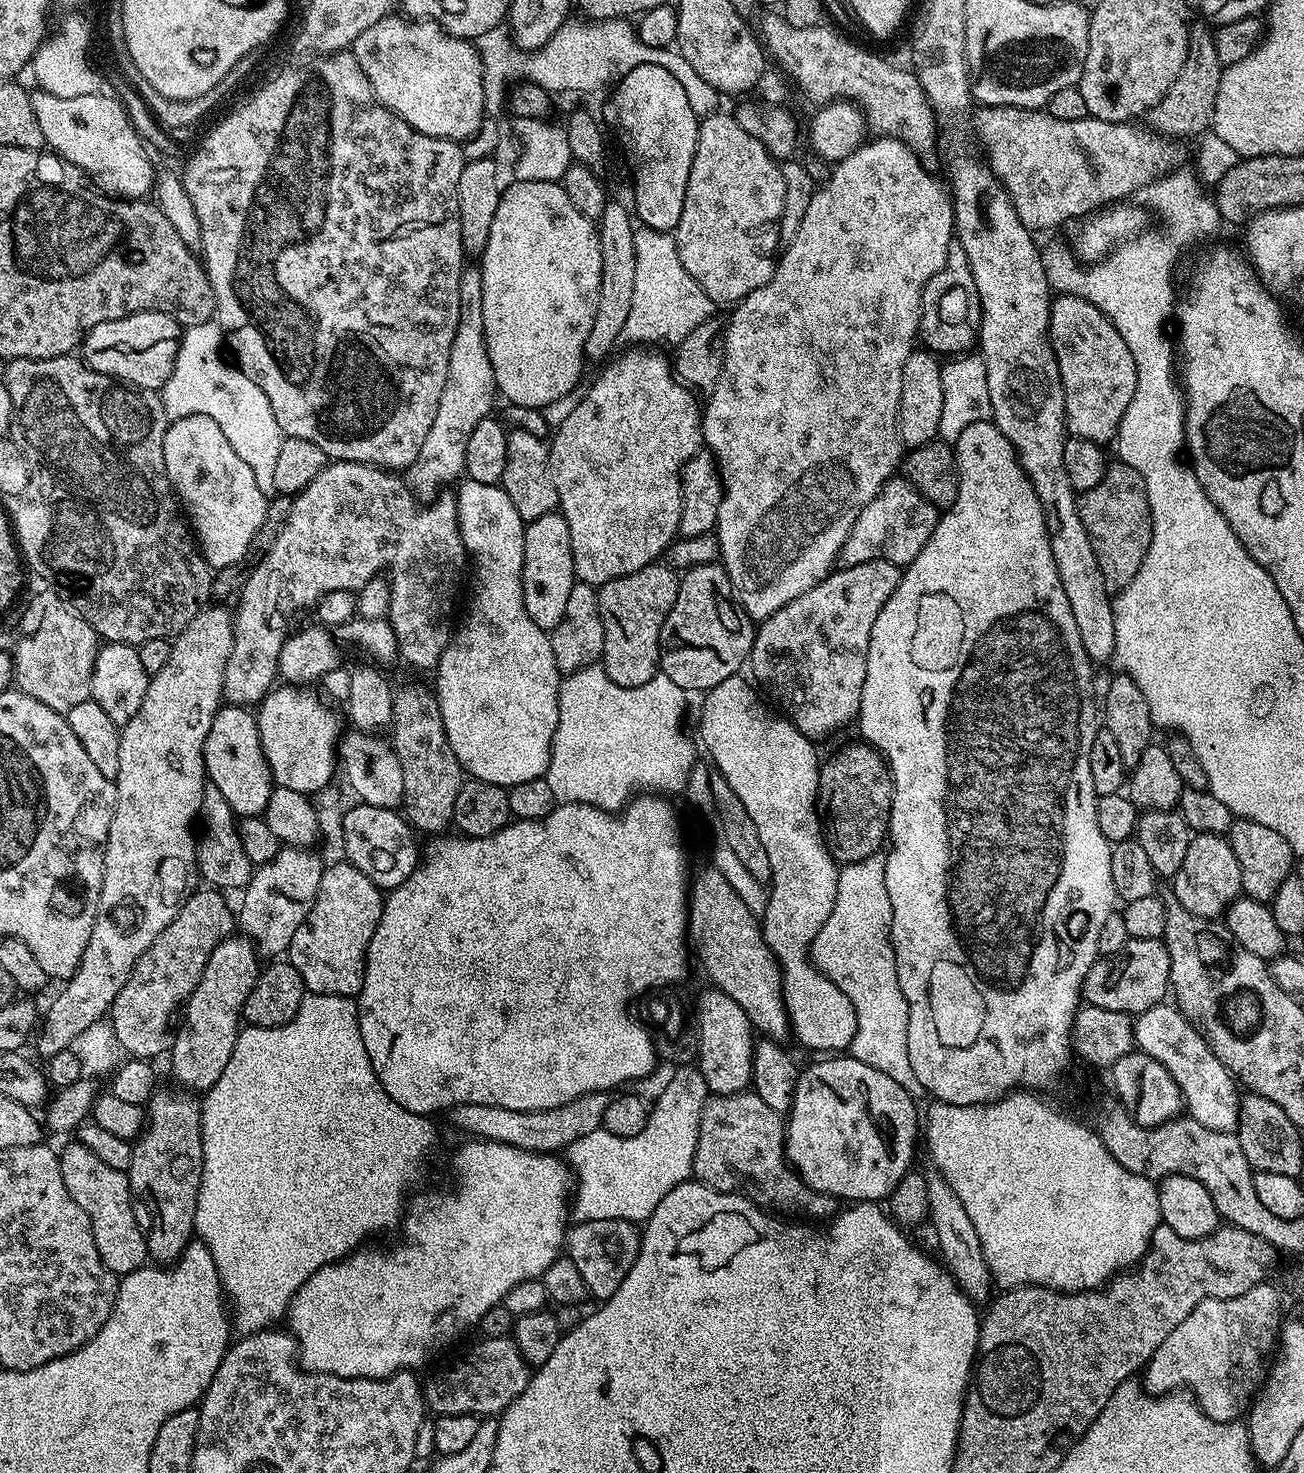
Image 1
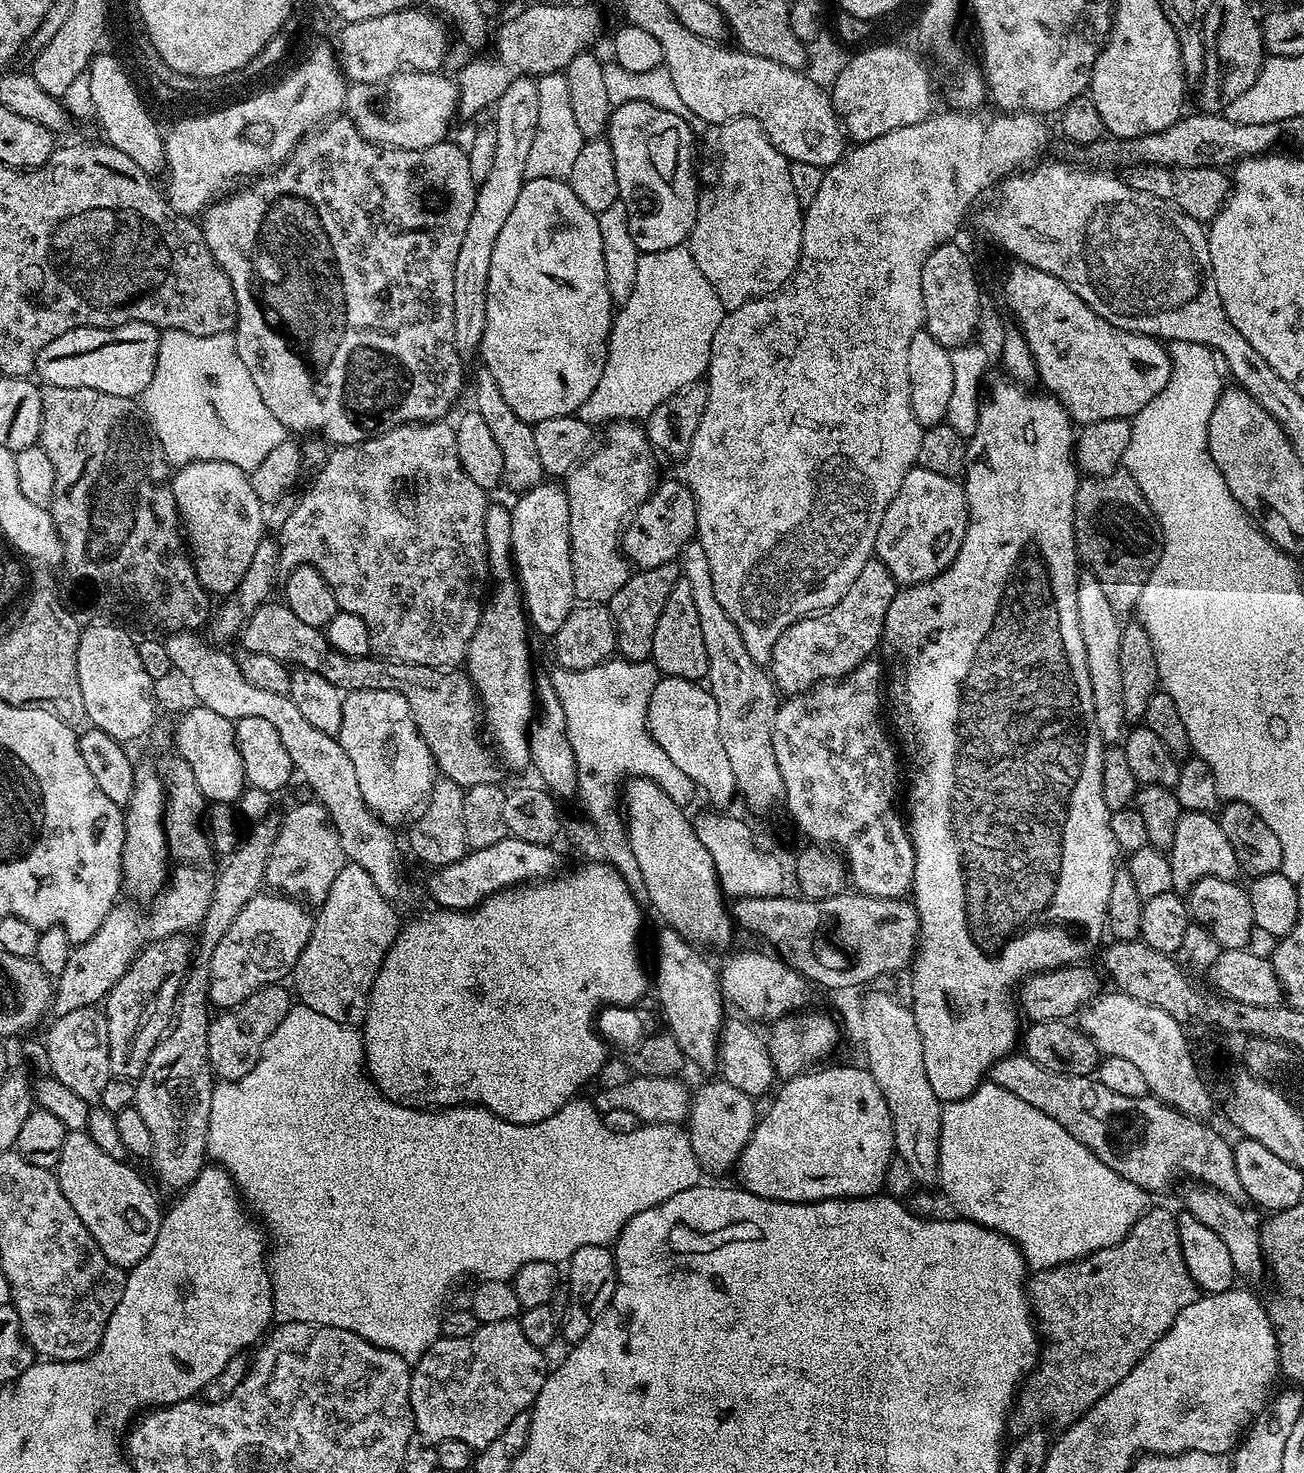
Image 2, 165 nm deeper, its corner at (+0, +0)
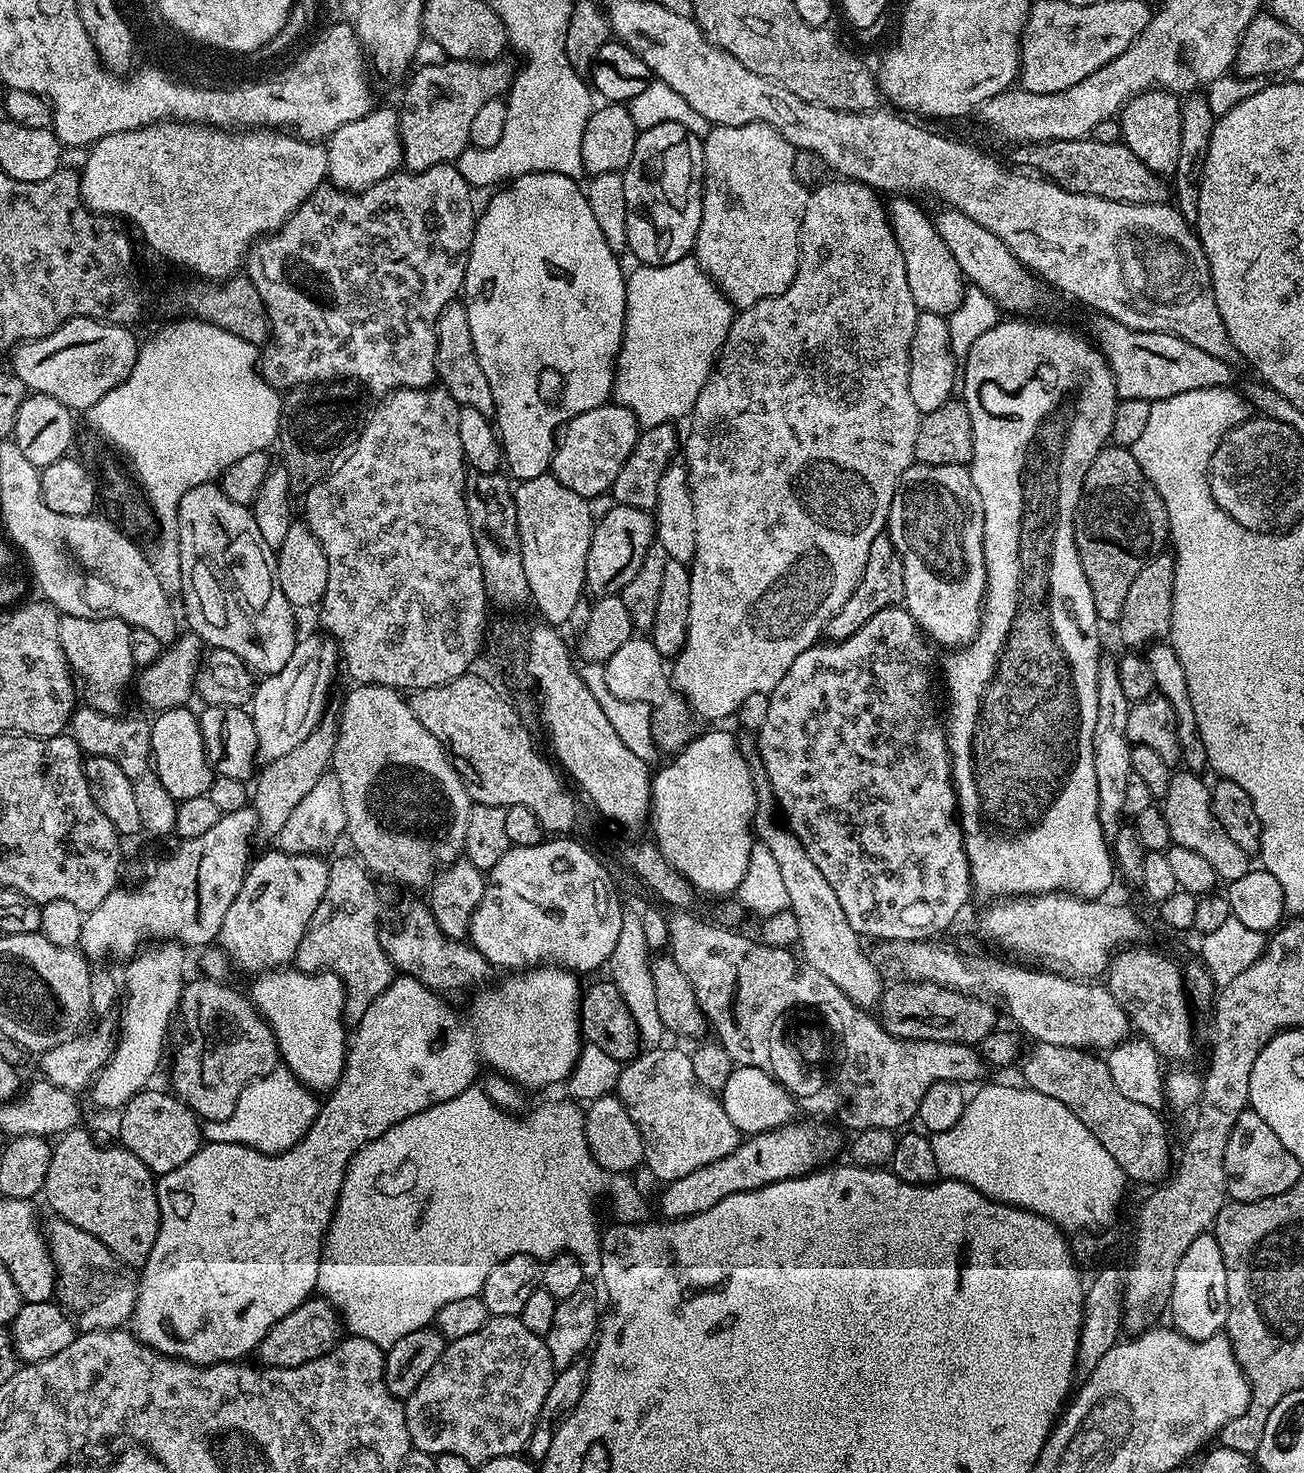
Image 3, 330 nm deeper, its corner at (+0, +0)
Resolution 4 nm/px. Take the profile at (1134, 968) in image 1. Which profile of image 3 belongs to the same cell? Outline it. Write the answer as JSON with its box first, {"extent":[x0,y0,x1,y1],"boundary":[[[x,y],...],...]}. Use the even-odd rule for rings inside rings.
{"extent":[878,980,997,1045],"boundary":[[[925,980],[919,982],[892,982],[884,989],[878,1005],[878,1019],[890,1035],[900,1040],[929,1040],[930,1042],[958,1042],[959,1044],[979,1045],[986,1034],[997,1027],[996,1012],[987,999],[977,995],[968,996],[953,988],[943,988],[941,984],[931,984]]]}

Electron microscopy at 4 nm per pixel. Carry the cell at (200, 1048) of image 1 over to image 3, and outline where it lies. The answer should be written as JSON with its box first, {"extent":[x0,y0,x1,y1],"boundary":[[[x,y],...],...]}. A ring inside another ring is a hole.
{"extent":[218,850,329,974],"boundary":[[[273,850],[265,856],[259,856],[249,863],[242,890],[238,890],[238,898],[234,898],[230,910],[226,910],[226,919],[222,922],[218,937],[219,947],[224,949],[229,961],[235,967],[237,964],[244,972],[252,972],[251,974],[271,972],[295,961],[298,946],[302,946],[302,938],[326,894],[328,885],[329,861],[319,855],[307,856]]]}

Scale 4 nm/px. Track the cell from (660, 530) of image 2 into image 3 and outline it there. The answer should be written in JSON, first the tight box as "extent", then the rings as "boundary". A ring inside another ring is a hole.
{"extent":[584,503,656,598],"boundary":[[[618,503],[611,507],[601,520],[599,517],[593,523],[590,550],[586,554],[584,586],[587,595],[592,598],[619,594],[626,582],[638,574],[638,566],[642,566],[642,558],[646,558],[646,550],[650,550],[656,539],[656,522],[652,512]]]}

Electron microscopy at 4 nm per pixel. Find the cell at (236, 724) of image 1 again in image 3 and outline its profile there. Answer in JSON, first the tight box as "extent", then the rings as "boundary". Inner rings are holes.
{"extent":[151,706,212,802],"boundary":[[[181,706],[178,708],[167,708],[165,712],[159,713],[151,721],[152,725],[152,763],[166,790],[175,798],[177,802],[186,798],[198,798],[205,795],[212,784],[212,764],[208,761],[208,755],[204,749],[204,739],[200,729],[200,721],[197,713],[191,712],[191,707]]]}

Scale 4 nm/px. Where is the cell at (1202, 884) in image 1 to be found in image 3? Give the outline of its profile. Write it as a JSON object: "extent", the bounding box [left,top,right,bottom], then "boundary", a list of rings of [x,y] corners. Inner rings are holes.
{"extent":[1162,770,1250,881],"boundary":[[[1187,770],[1173,771],[1170,786],[1162,797],[1163,814],[1169,824],[1169,838],[1172,844],[1186,846],[1186,850],[1202,854],[1202,858],[1206,858],[1206,862],[1214,866],[1221,881],[1237,880],[1250,870],[1250,856],[1242,850],[1242,846],[1237,846],[1230,839],[1230,834],[1226,834],[1226,830],[1222,830],[1222,822],[1214,818],[1212,794],[1209,785],[1204,785],[1204,778],[1203,775]]]}

